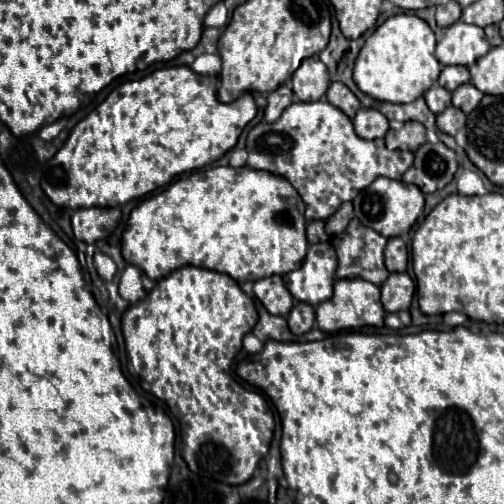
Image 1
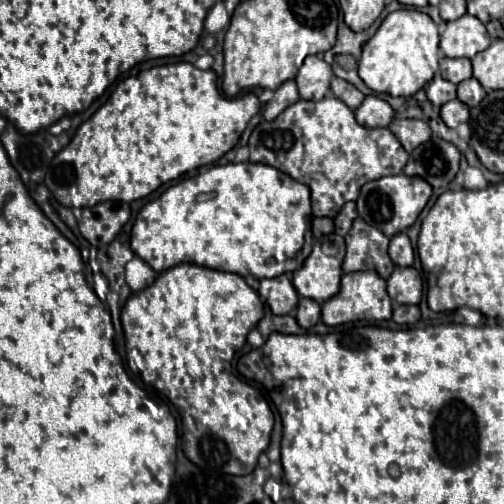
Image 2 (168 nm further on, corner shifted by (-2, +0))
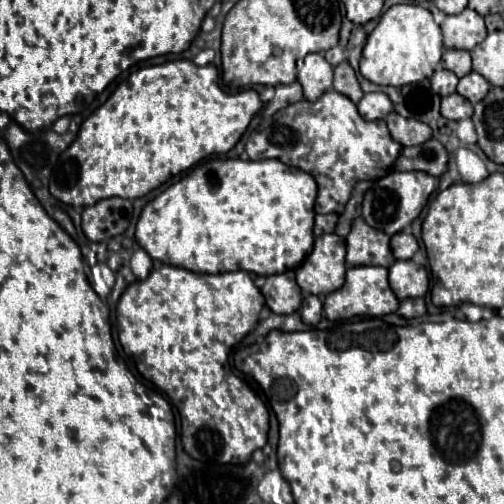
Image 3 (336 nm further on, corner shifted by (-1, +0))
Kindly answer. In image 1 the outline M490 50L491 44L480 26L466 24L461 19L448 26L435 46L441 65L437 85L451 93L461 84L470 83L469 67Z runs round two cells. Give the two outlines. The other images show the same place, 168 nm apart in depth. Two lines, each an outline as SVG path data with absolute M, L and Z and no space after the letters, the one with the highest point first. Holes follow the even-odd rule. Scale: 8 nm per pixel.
M460 19L445 28L443 38L435 46L435 55L441 67L470 67L490 50L484 30Z
M444 66L441 67L440 77L438 77L437 85L454 92L461 84L470 83L471 77L469 67L466 66Z

